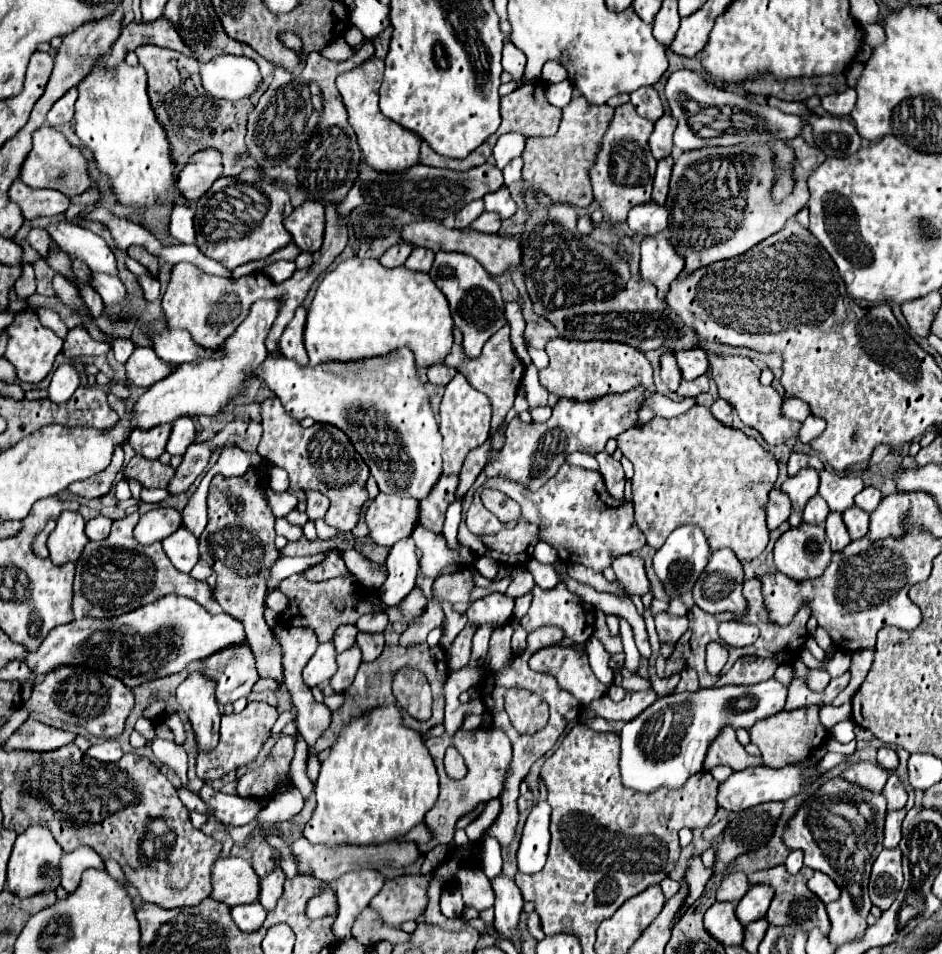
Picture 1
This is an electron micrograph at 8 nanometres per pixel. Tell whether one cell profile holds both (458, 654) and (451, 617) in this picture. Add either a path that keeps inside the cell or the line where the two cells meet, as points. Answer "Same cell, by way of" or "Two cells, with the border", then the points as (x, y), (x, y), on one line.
Two cells, with the border (446, 651), (450, 649), (460, 631), (468, 624)

